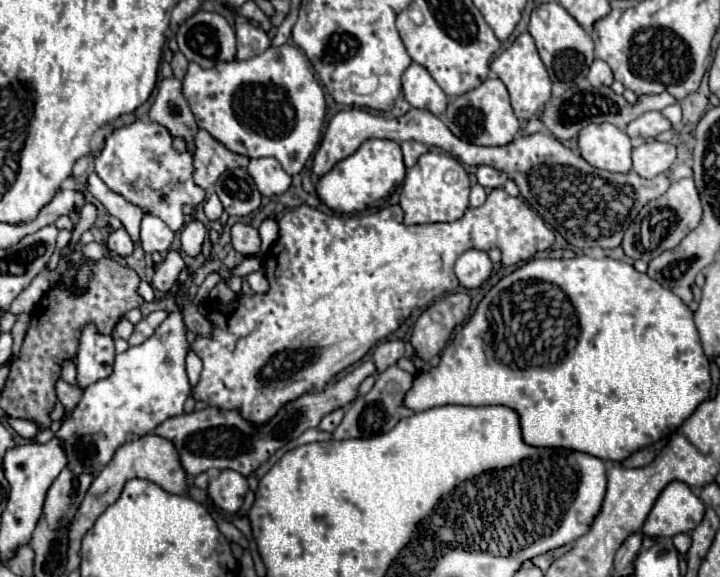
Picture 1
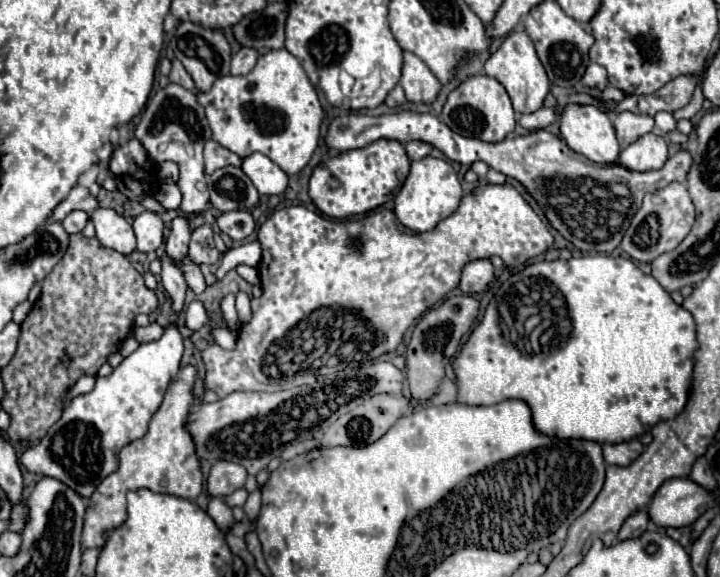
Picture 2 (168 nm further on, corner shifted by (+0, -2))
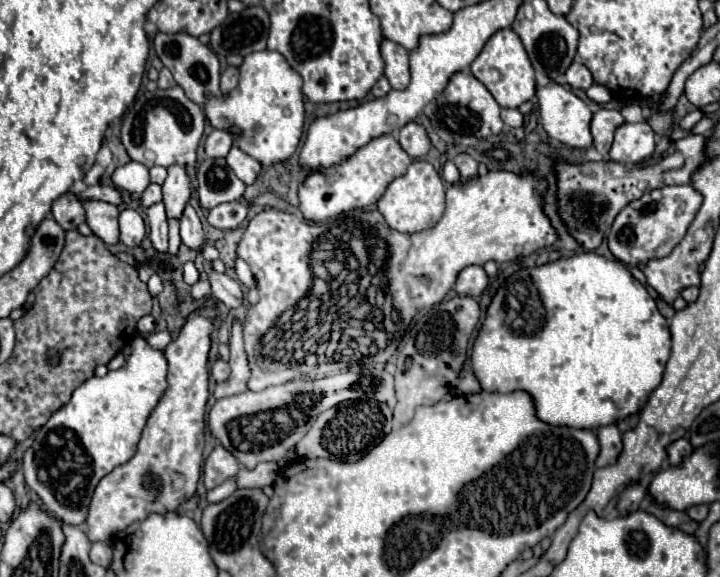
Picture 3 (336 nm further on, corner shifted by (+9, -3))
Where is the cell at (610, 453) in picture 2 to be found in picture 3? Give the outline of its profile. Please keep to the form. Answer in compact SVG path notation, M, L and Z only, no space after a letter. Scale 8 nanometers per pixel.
M603 426L597 430L597 438L599 438L599 446L601 446L597 466L603 468L609 464L615 464L617 458L621 456L621 450L623 450L623 438L621 438L619 428L617 426Z

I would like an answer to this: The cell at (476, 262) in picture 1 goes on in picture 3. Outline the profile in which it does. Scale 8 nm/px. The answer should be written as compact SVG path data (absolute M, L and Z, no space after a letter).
M467 266L455 280L455 292L461 296L479 296L487 288L487 274L483 266Z

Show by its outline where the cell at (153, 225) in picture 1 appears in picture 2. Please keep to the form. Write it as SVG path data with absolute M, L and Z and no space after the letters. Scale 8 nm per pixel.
M152 211L140 213L134 219L132 227L134 227L134 233L136 233L136 241L138 241L136 249L138 251L150 253L150 251L158 251L164 245L164 235L162 235L164 225L162 225L162 221L158 219L156 213L152 213Z

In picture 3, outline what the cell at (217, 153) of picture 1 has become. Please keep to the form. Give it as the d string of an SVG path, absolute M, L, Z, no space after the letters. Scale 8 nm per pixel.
M213 130L205 140L205 154L207 158L225 158L231 150L231 136L221 130Z

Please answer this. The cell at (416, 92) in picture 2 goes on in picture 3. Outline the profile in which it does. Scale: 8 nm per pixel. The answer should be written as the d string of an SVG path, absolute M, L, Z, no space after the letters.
M391 40L381 42L381 56L385 60L385 76L395 90L403 90L411 82L409 52Z

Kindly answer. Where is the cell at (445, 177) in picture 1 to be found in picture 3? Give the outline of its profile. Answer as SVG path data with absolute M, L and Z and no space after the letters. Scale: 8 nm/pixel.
M415 160L409 164L409 168L403 176L395 178L389 184L385 194L377 202L377 208L385 216L389 228L393 228L397 232L413 234L413 232L433 228L445 210L445 182L433 168L433 164L429 164L425 160Z

